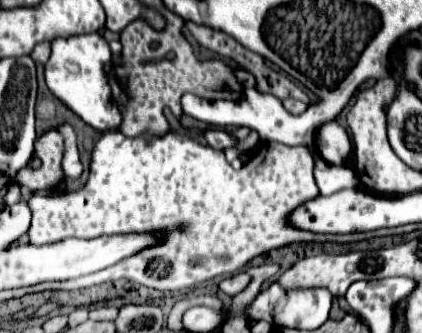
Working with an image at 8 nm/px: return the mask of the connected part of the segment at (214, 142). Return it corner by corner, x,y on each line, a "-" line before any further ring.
206,131
204,139
208,141
208,145
216,151
226,151
230,149
230,133
228,131

